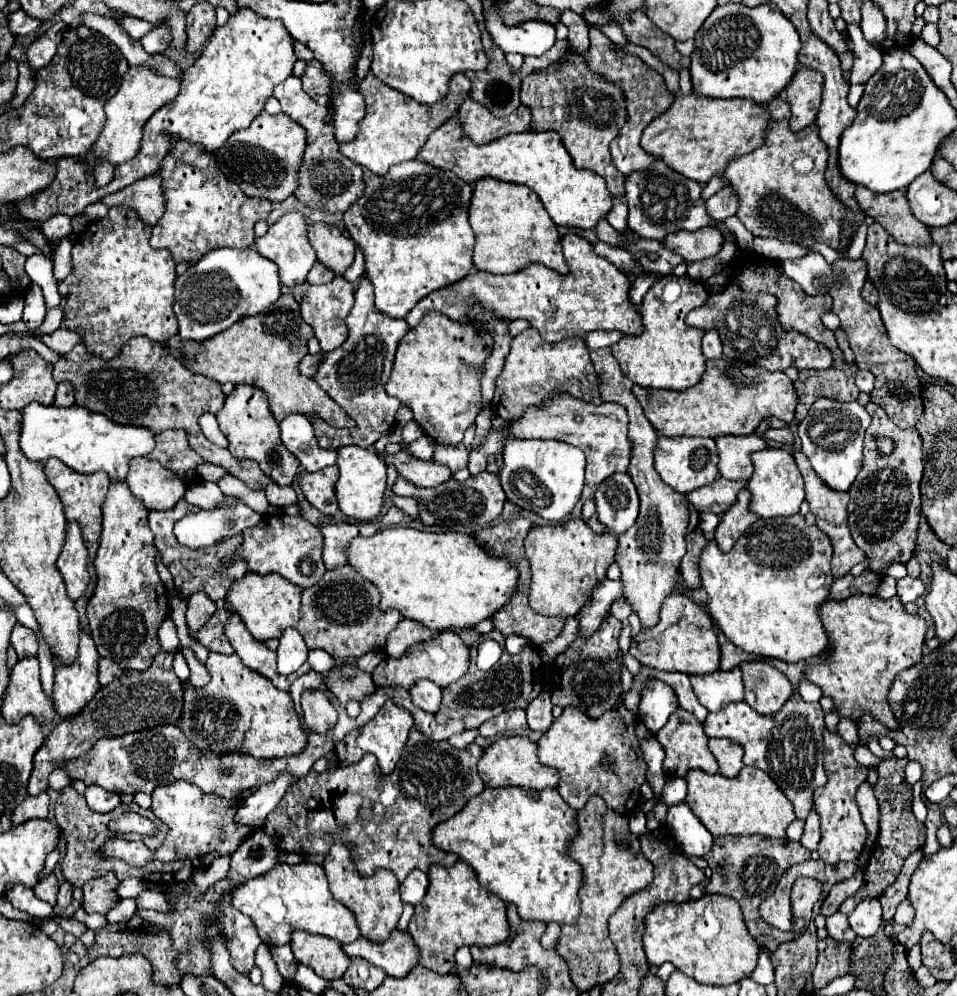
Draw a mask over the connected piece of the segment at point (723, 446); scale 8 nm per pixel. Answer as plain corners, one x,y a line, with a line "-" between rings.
746,435
746,437
718,437
716,439
718,455
720,455
720,475
726,479
750,479
750,473
754,473
754,465
750,465
750,453
768,449
768,443
764,437
758,435

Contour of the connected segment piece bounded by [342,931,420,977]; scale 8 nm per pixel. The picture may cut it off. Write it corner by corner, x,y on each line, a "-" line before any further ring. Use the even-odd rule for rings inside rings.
394,931
384,943
372,943
360,937
354,943
342,945
342,949
348,957
362,957
372,965
384,969
390,977
406,977
410,969
418,965
420,957
420,949
416,947
408,931

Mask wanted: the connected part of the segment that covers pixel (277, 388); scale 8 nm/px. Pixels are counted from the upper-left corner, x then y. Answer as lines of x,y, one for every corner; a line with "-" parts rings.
280,295
268,311
254,317
244,317
226,329
226,333
218,333
218,337
212,337
210,341
182,341
182,337
174,335
164,343
164,349
182,361
182,365
186,365
192,373
210,377
220,385
230,381
234,385
254,385
256,389
262,389
276,421
282,421
290,413
316,413
332,427
352,427
352,417
348,417
312,377
304,377
298,371
300,359
308,353
306,343
310,337
314,337
314,331
300,317
300,307
294,297

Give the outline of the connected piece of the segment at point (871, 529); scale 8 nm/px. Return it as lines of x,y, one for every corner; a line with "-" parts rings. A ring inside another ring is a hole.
868,403
866,411
872,417
870,427
864,435
864,463
850,487
848,503
848,525
854,543
866,551
866,557
874,557
874,565
868,571
884,577
882,569
890,561
904,561
904,565
914,555
918,523
920,523
920,481
924,475
924,451
922,439
914,427
900,429
894,425
882,407
-
878,437
888,437
894,441
894,451
882,455
878,449

